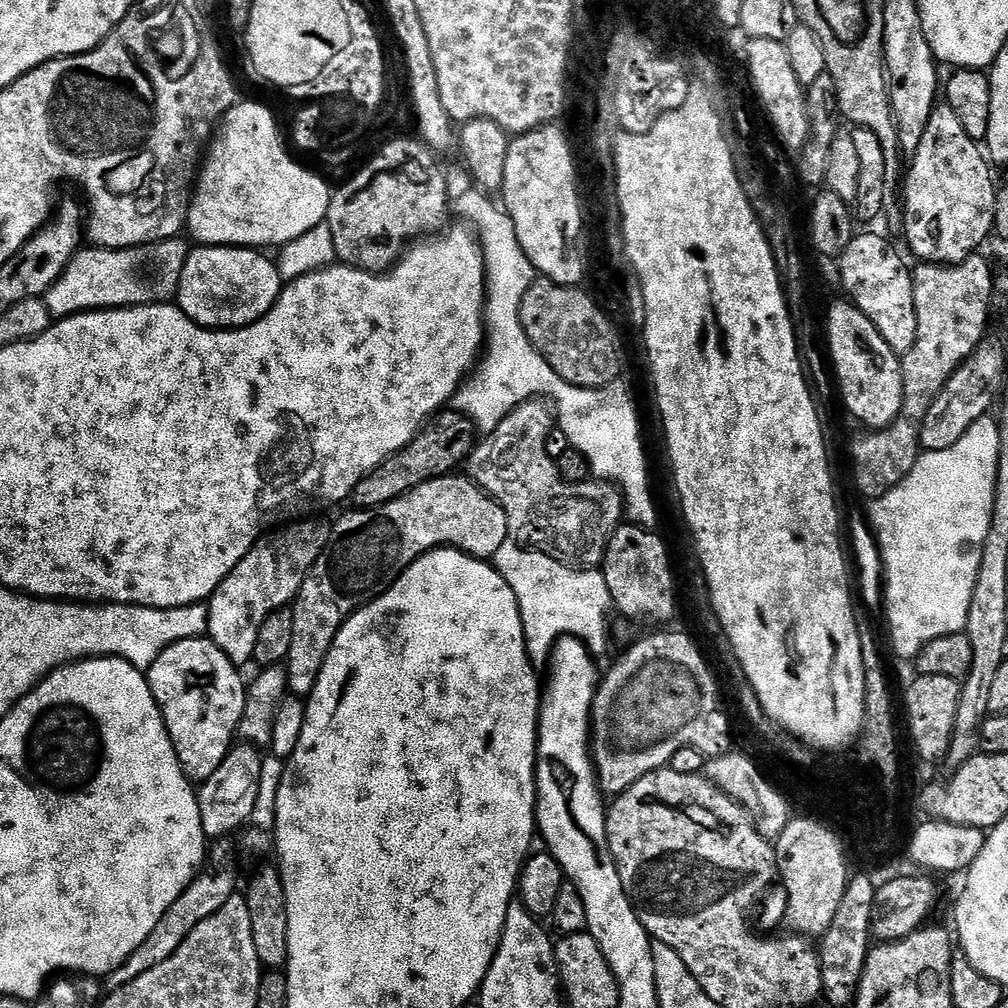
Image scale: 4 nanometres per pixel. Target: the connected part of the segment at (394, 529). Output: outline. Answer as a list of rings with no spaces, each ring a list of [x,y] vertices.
[[[464,474],[439,476],[437,480],[422,482],[406,494],[377,508],[356,508],[351,511],[336,525],[331,525],[326,546],[318,554],[314,566],[302,582],[300,593],[290,605],[294,614],[294,638],[286,661],[286,671],[289,693],[296,698],[307,698],[314,690],[337,630],[351,618],[357,608],[364,607],[383,594],[420,556],[433,552],[435,548],[456,548],[467,556],[488,562],[510,540],[506,510],[502,510],[498,501]]]

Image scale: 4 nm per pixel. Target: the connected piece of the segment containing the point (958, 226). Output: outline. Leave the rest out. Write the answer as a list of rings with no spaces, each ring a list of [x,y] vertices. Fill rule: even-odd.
[[[946,102],[933,107],[922,142],[918,142],[910,160],[912,165],[909,168],[907,165],[902,180],[903,239],[908,239],[908,248],[917,256],[917,261],[961,264],[979,249],[976,247],[987,238],[988,232],[990,236],[993,231],[994,202],[998,191],[998,184],[992,181],[993,169],[981,145],[962,130],[958,114],[954,114]]]

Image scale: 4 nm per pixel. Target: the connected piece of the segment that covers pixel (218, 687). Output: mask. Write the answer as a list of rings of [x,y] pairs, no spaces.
[[[210,638],[178,642],[147,669],[148,685],[160,708],[178,762],[193,782],[208,780],[210,774],[222,766],[237,739],[248,693],[240,672]]]

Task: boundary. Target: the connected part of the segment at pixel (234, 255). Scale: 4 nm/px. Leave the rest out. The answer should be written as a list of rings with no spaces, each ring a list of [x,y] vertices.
[[[200,246],[195,250],[197,252],[187,253],[174,297],[175,303],[195,324],[213,330],[247,328],[275,306],[282,291],[282,281],[275,263],[267,260],[263,251],[235,246]]]

